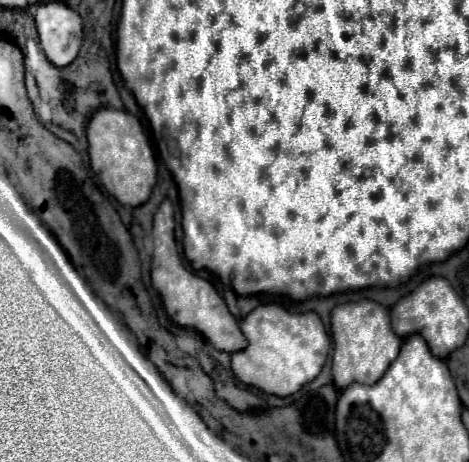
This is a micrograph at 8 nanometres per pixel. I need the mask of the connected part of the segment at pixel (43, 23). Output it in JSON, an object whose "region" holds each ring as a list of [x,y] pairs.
{"region":[[[64,2],[40,4],[36,10],[36,28],[46,58],[62,68],[68,66],[82,44],[82,18]]]}

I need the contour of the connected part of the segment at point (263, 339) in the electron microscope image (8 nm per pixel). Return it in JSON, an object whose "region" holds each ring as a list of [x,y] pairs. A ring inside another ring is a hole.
{"region":[[[264,304],[254,308],[240,326],[248,338],[248,348],[232,354],[232,370],[242,384],[286,398],[320,374],[330,350],[330,338],[316,312],[290,314],[278,304]]]}

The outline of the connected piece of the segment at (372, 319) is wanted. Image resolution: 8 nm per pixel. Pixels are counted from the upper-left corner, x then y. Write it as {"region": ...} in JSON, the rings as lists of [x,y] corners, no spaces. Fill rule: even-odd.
{"region":[[[374,300],[346,302],[338,304],[332,310],[332,338],[334,338],[334,356],[332,356],[332,376],[338,390],[348,388],[352,382],[374,384],[382,378],[386,368],[396,360],[402,340],[392,332],[390,312]]]}

